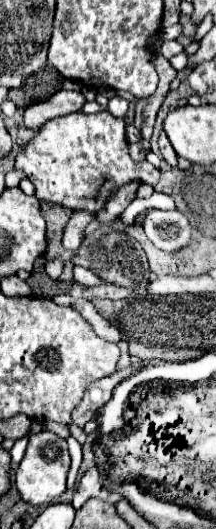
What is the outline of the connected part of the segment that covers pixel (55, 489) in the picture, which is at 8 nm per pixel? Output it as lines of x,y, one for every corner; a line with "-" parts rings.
40,431
30,435
24,459
16,469
16,489
22,501
30,505
44,505
56,501
66,491
66,475
70,469
70,453
64,439
50,431

